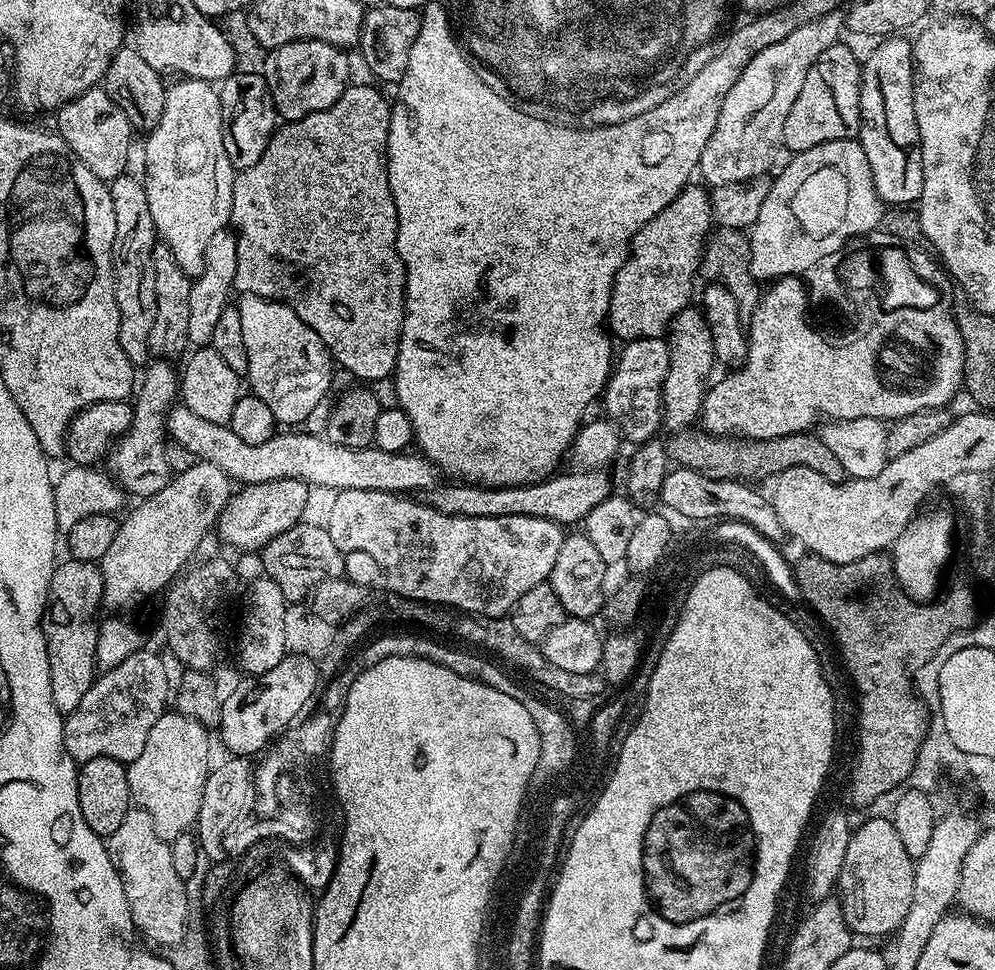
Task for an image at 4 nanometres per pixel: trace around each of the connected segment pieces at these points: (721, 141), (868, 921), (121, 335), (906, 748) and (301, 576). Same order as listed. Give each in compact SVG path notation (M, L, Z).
M837 10L808 24L798 26L794 34L786 34L782 42L774 42L766 46L766 50L750 58L750 66L746 66L738 82L730 86L730 94L726 94L726 102L722 102L722 114L718 114L718 126L714 126L714 134L710 134L706 142L706 150L702 150L698 176L709 189L731 184L747 185L749 182L758 181L756 179L759 176L766 175L768 171L771 173L777 167L776 155L784 148L786 117L789 116L794 101L802 91L802 82L806 82L806 74L810 66L814 66L816 59L826 50L830 50L830 46L841 43L843 36L840 35L843 32L846 32L846 16L843 11Z
M887 815L875 816L855 825L846 859L842 862L838 899L844 921L857 937L895 934L909 913L916 865L906 854L898 830Z
M131 174L119 176L108 184L108 193L114 202L114 246L112 247L112 277L114 278L114 294L118 302L118 342L122 346L122 354L134 366L144 366L149 363L152 347L150 346L150 330L154 326L154 270L152 265L157 255L158 237L154 218L150 218L150 202L146 198L143 179L135 180Z
M804 554L794 564L799 595L824 619L826 627L832 631L835 647L840 647L844 655L844 664L852 675L855 695L858 697L858 718L860 714L860 748L854 754L860 760L860 768L856 768L856 800L864 804L872 800L872 796L880 796L880 792L888 792L896 780L904 780L904 772L912 768L912 757L922 746L923 734L928 727L920 707L910 698L909 675L916 665L925 660L929 653L943 648L941 641L948 632L963 633L972 623L977 623L979 612L972 599L968 580L954 584L956 590L948 601L937 604L935 601L921 602L911 600L892 575L892 565L883 555L867 556L853 564L835 564L824 560L821 556Z
M301 522L290 530L278 534L270 543L264 545L264 575L269 576L278 586L282 586L282 594L289 602L296 602L311 597L312 592L326 578L344 576L345 553L334 546L327 527Z

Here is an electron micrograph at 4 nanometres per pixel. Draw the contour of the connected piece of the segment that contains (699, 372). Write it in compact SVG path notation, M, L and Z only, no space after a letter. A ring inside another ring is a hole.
M699 307L683 308L673 318L672 326L666 333L666 343L668 346L668 369L664 383L664 418L662 424L665 429L668 428L669 433L674 433L687 429L689 426L695 425L692 423L697 423L700 420L700 410L704 407L704 394L708 391L710 381L713 379L712 367L717 367L718 361L714 354L714 342L710 338L710 326Z

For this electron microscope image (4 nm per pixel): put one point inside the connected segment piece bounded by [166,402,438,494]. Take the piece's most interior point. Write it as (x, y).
(315, 460)

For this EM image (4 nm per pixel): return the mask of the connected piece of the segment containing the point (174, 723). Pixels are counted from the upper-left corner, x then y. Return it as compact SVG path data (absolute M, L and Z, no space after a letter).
M166 710L150 729L142 754L127 765L132 804L150 814L154 834L158 834L158 838L171 842L195 825L202 806L202 790L210 771L208 736L209 729L194 722L194 718Z

